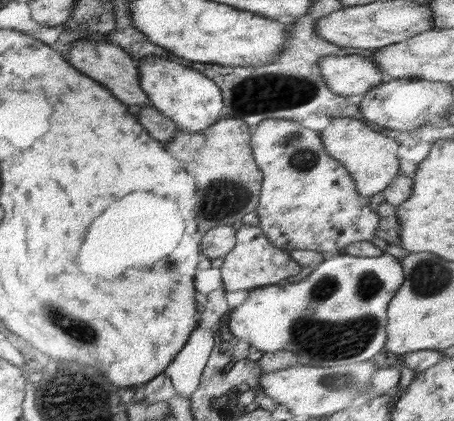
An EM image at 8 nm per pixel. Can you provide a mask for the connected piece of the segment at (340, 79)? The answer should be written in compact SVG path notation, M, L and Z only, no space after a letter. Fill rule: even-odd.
M359 54L323 56L316 69L325 85L341 96L362 95L386 79L374 60Z

